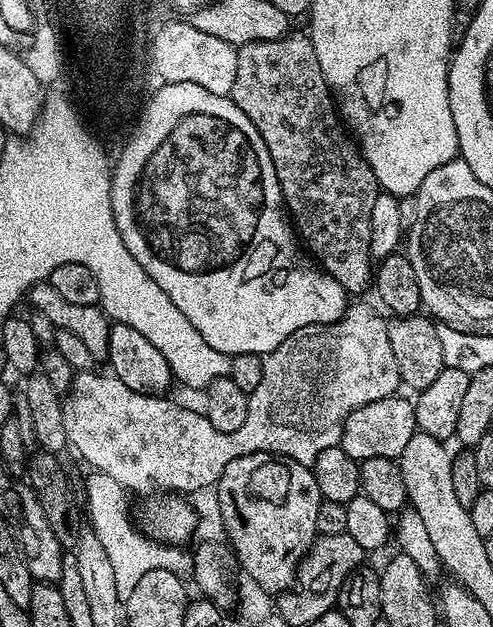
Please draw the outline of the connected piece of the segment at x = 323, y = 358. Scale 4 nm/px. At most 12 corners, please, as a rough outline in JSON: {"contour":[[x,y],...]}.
{"contour":[[363,303],[264,355],[245,425],[78,372],[67,441],[131,493],[313,465],[401,387]]}

